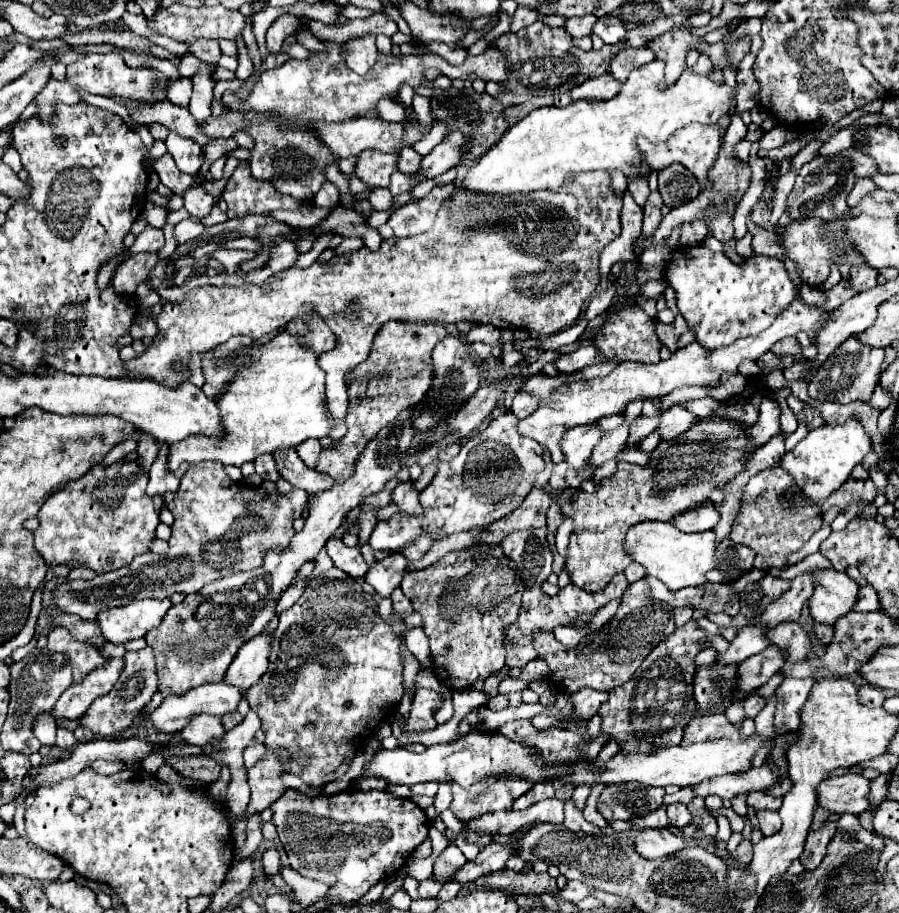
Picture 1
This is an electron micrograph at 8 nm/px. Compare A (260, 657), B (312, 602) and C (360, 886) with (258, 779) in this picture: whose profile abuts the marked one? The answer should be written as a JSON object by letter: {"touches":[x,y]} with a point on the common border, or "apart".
{"A":"apart","B":{"touches":[282,765]},"C":{"touches":[278,797]}}

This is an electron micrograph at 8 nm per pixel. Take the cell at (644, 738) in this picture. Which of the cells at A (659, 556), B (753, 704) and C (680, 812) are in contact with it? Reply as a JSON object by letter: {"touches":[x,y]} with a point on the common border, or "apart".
{"A":"apart","B":"apart","C":"apart"}

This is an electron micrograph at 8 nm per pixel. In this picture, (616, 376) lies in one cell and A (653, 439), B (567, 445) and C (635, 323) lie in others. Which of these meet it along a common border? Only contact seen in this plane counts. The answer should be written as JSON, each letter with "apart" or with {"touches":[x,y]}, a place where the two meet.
{"A":"apart","B":{"touches":[568,430]},"C":{"touches":[645,363]}}

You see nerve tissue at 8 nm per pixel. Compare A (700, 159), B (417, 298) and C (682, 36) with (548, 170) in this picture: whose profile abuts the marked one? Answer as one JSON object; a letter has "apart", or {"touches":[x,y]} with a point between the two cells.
{"A":{"touches":[667,138]},"B":{"touches":[514,193]},"C":{"touches":[663,74]}}

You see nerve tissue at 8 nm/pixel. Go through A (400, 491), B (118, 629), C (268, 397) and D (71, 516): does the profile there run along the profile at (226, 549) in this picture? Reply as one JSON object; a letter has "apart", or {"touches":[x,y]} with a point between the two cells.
{"A":"apart","B":{"touches":[130,602]},"C":{"touches":[208,460]},"D":{"touches":[123,566]}}

